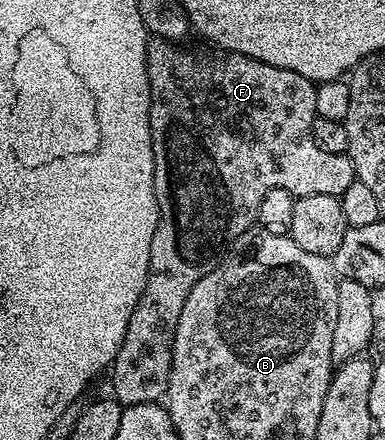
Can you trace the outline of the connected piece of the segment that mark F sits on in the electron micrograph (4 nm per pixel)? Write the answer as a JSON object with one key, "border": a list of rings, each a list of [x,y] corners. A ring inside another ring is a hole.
{"border":[[[151,38],[146,44],[146,68],[150,82],[150,136],[152,137],[152,153],[154,154],[154,196],[158,202],[158,224],[156,233],[150,242],[148,257],[148,277],[144,285],[144,293],[128,321],[128,329],[124,333],[124,341],[116,353],[112,366],[109,368],[110,383],[114,386],[113,398],[123,407],[157,403],[165,396],[170,384],[172,369],[172,345],[176,333],[176,321],[180,321],[180,312],[184,310],[184,301],[188,293],[192,293],[192,285],[200,281],[200,277],[208,274],[217,265],[220,256],[229,248],[234,240],[245,231],[255,226],[260,209],[260,201],[272,189],[288,189],[295,197],[312,193],[328,193],[341,197],[348,185],[356,182],[353,163],[347,154],[328,153],[320,149],[314,139],[314,120],[316,118],[316,84],[308,77],[300,77],[292,69],[280,69],[276,65],[268,65],[264,61],[256,61],[247,55],[233,53],[214,53],[218,55],[197,55],[194,51],[182,47],[181,42],[168,39]]]}

